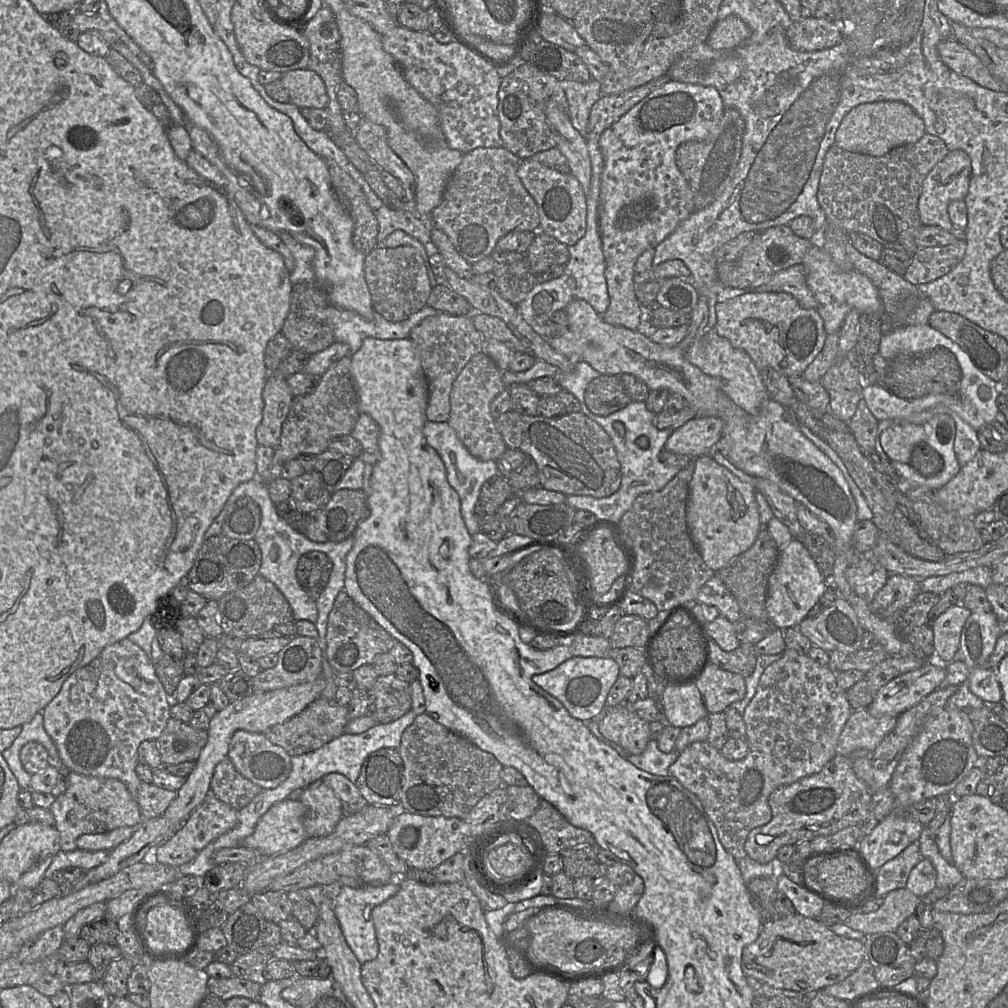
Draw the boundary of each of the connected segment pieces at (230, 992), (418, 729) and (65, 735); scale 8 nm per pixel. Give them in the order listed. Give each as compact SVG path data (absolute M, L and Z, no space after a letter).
M232 976L231 978L212 978L207 981L208 992L226 1001L233 997L244 997L252 1001L259 1001L260 984Z
M427 713L417 715L414 722L406 728L403 732L398 750L404 762L404 785L401 791L401 803L396 807L397 809L403 808L405 811L416 815L458 817L463 819L485 795L489 794L496 788L503 786L501 779L503 765L491 753L480 749L465 737L449 730L431 718Z
M127 637L106 646L87 665L74 671L59 693L43 709L43 726L54 742L59 758L71 772L85 776L113 778L123 782L137 801L141 784L136 773L138 747L144 740L156 740L171 718L171 697L158 679L153 661Z

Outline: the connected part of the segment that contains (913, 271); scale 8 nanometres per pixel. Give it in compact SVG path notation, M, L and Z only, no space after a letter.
M964 239L943 247L919 248L904 278L913 285L932 282L955 268L965 255L967 244Z

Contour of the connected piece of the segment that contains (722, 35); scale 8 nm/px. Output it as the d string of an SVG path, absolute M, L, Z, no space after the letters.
M730 15L714 24L706 42L714 50L731 50L745 42L751 34L751 28L743 20Z

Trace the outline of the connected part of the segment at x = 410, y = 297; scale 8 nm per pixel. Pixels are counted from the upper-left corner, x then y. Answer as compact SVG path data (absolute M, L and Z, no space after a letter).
M377 246L366 255L364 273L373 309L386 320L403 321L427 305L432 287L423 258L415 248Z

